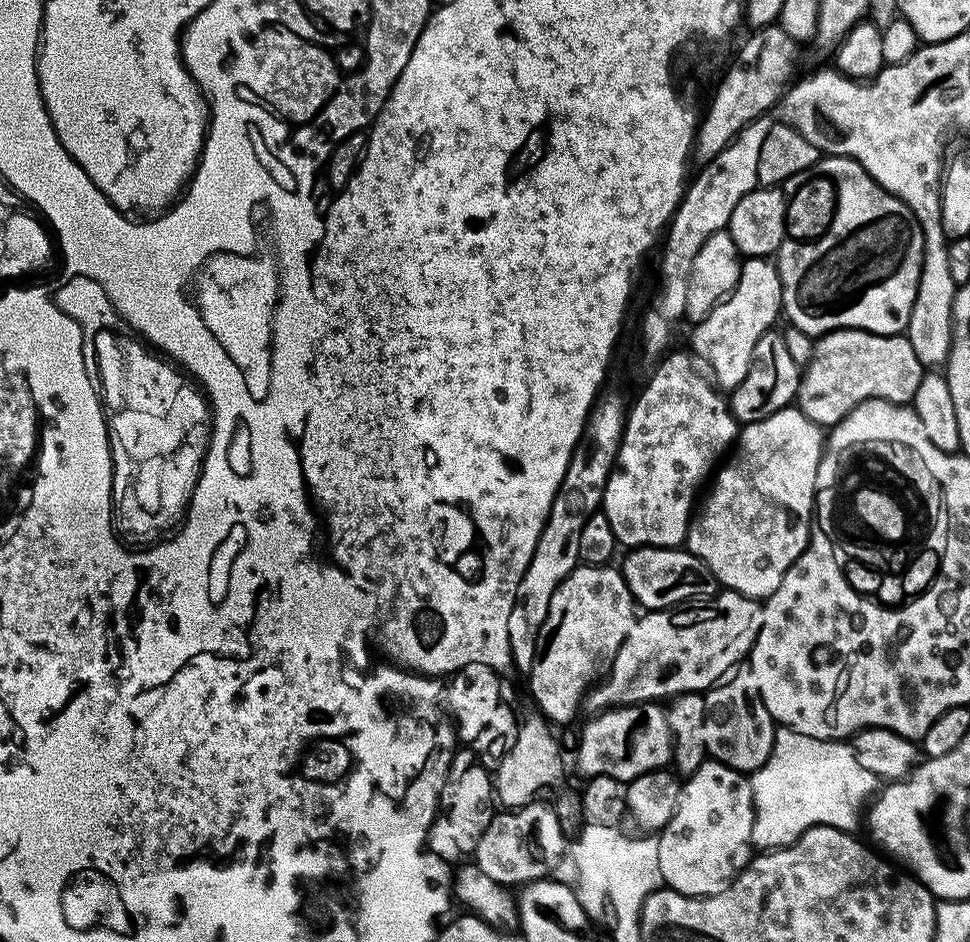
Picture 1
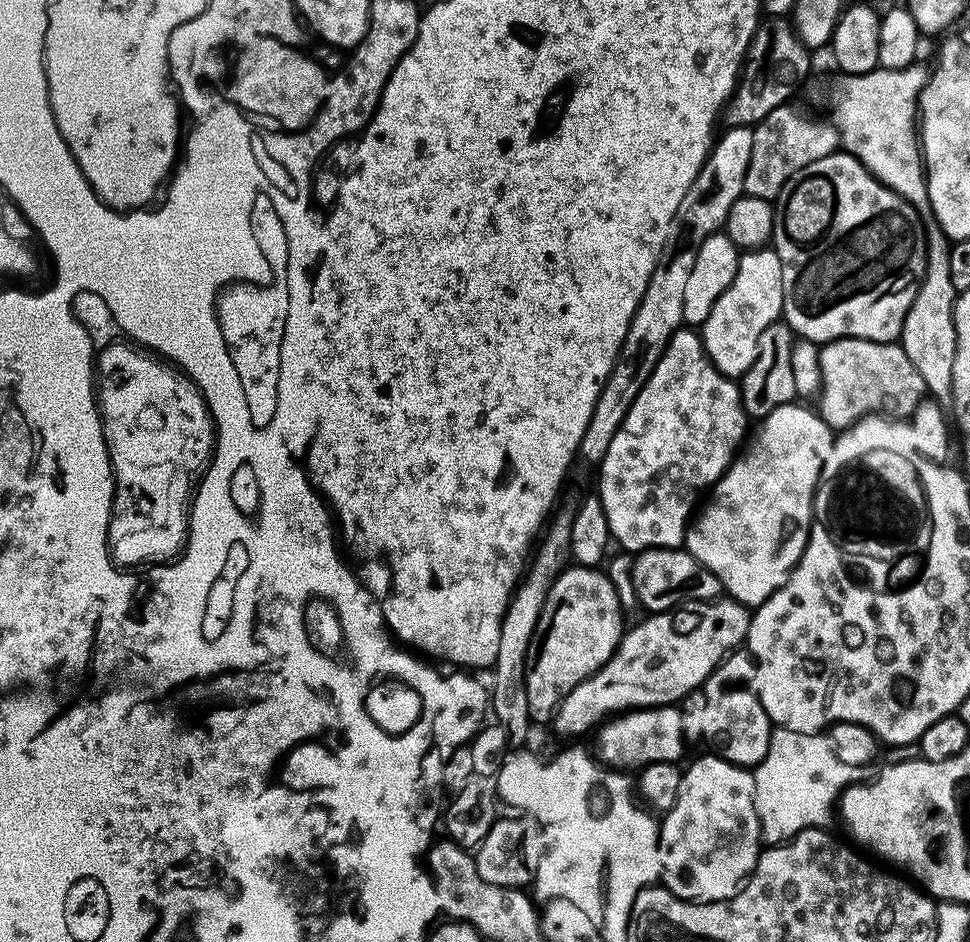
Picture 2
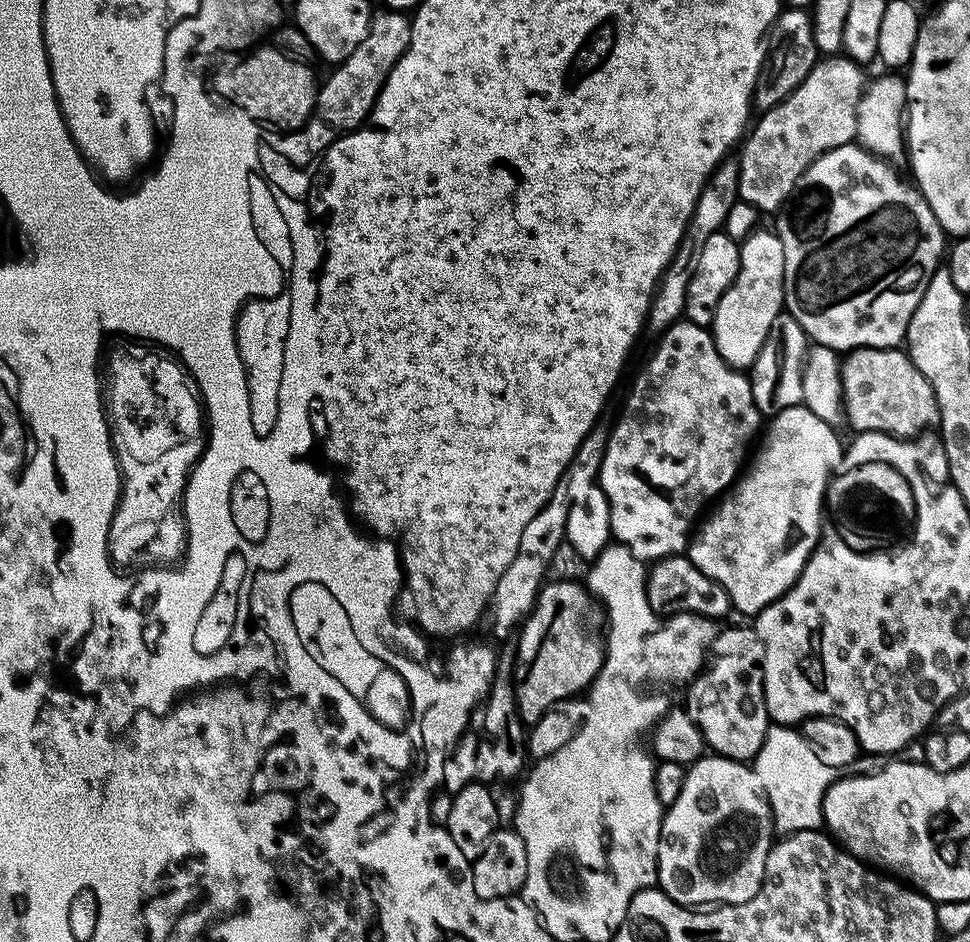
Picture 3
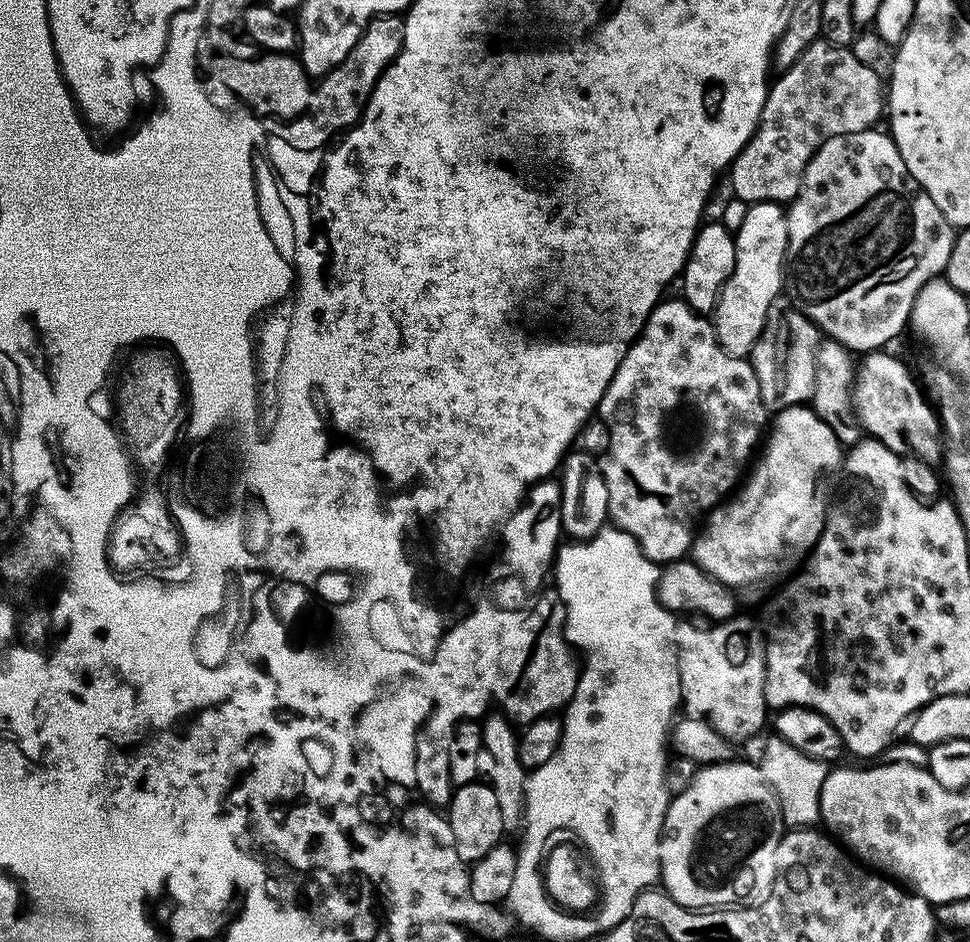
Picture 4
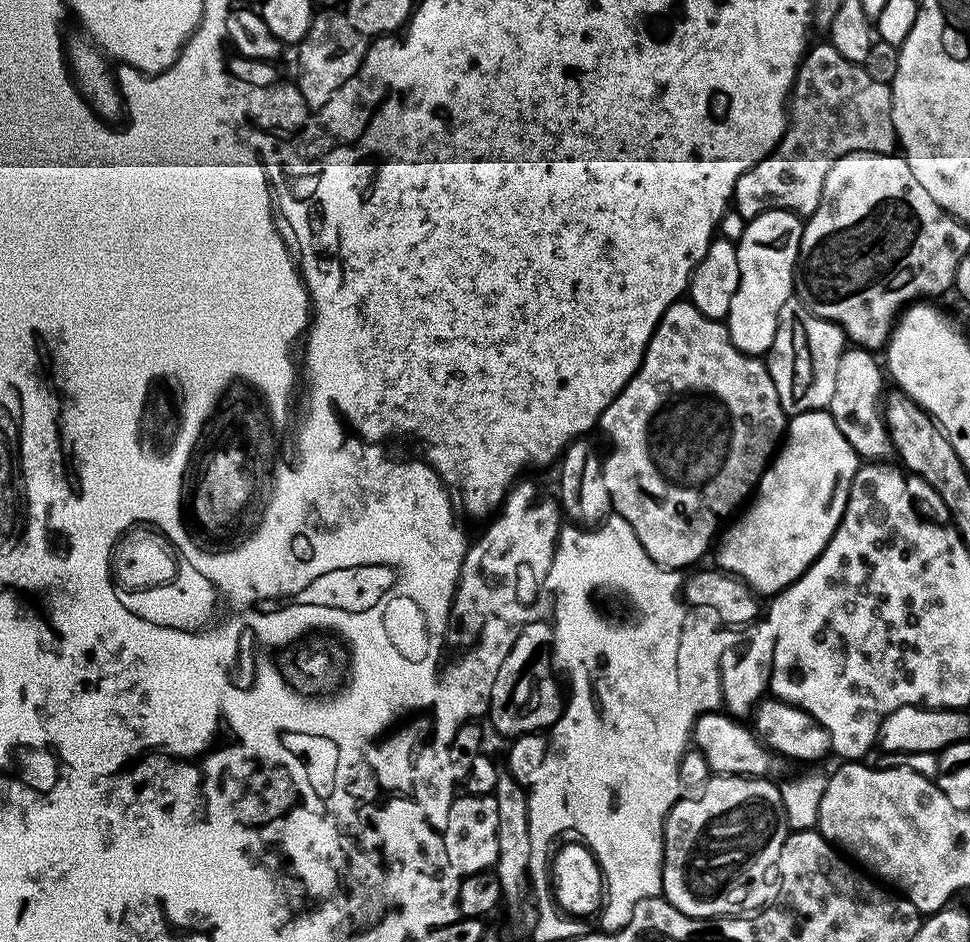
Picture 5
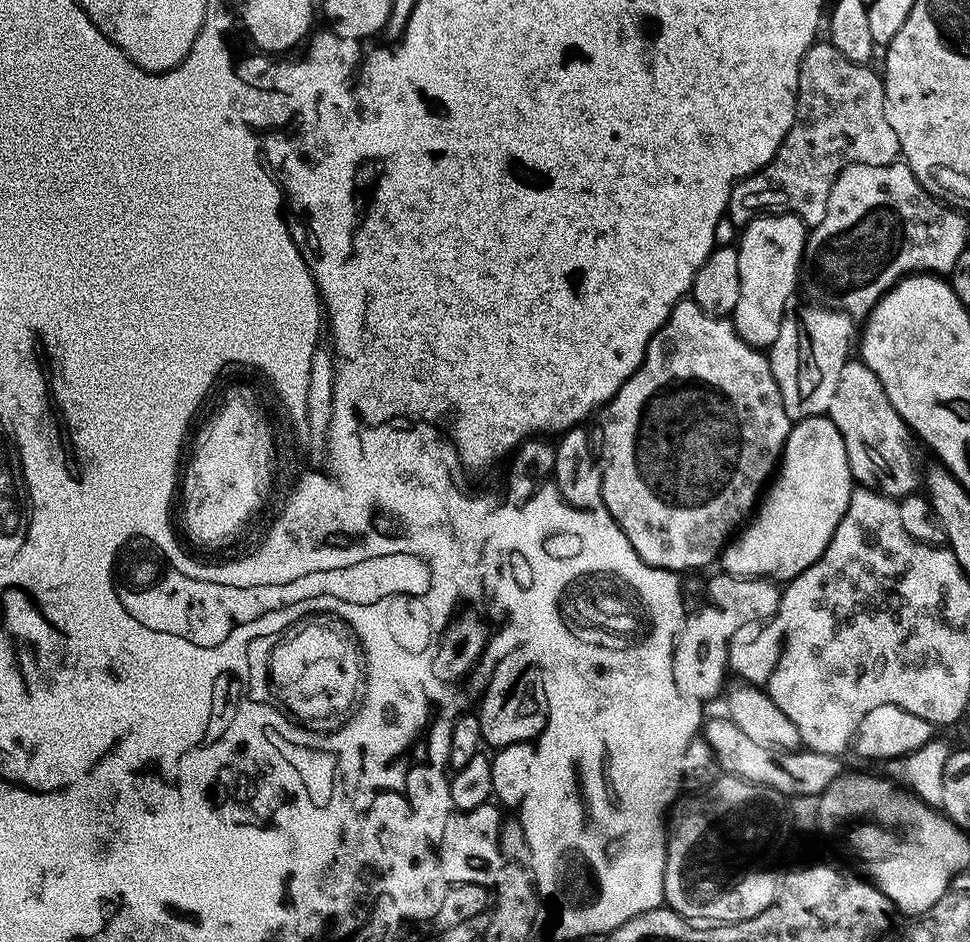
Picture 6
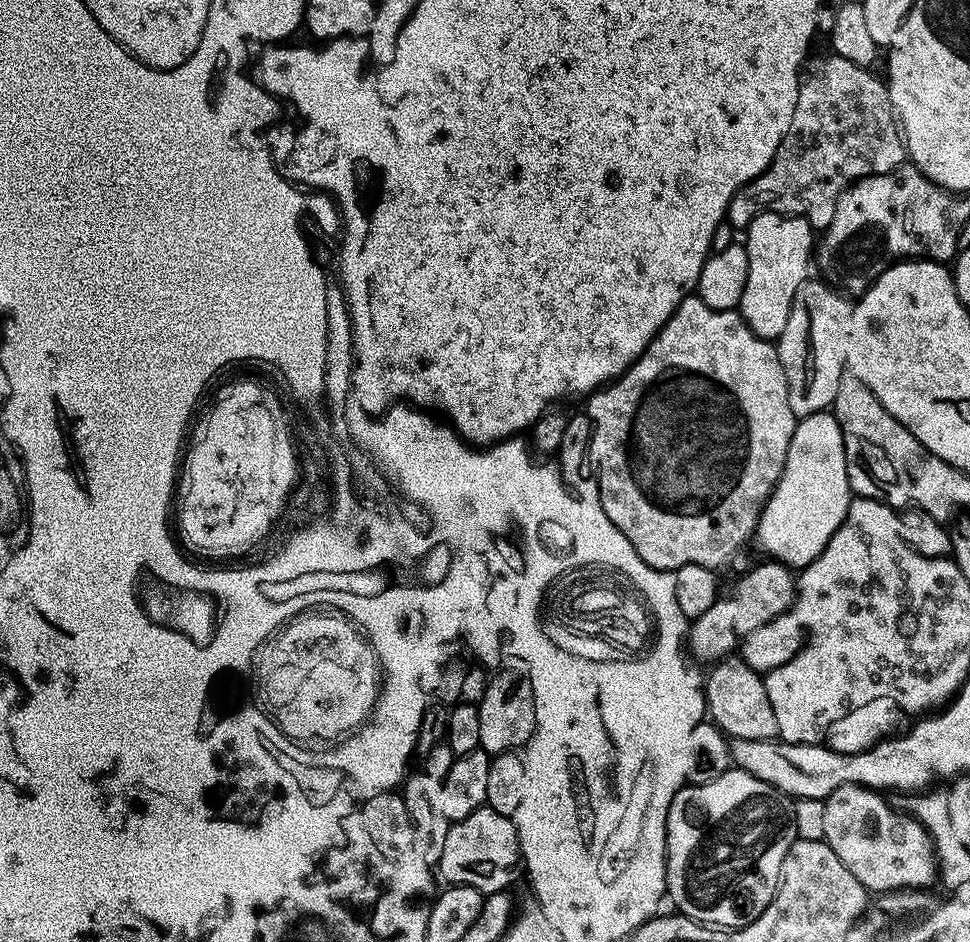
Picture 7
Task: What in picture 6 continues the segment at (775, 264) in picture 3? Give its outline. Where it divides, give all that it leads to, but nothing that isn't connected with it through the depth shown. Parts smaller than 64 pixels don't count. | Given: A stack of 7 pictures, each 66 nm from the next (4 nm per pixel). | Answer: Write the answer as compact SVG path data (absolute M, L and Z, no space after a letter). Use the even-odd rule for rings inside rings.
M761 214L739 233L740 293L734 323L738 335L754 348L767 349L778 338L778 326L795 293L796 275L802 272L805 239L804 221L791 214Z

